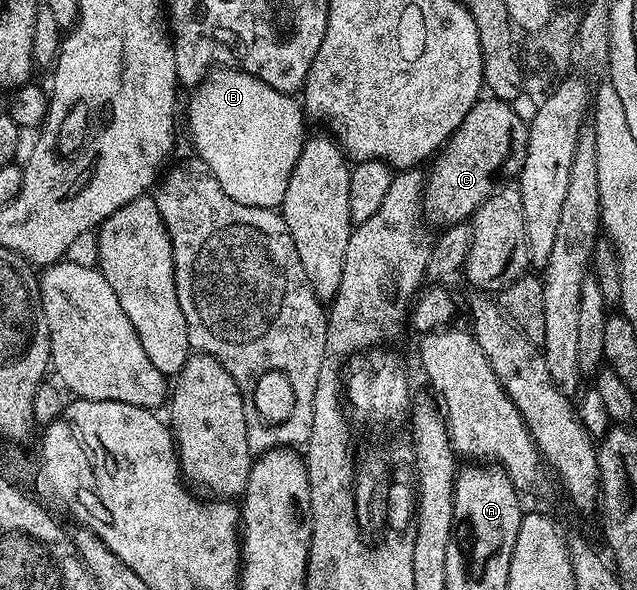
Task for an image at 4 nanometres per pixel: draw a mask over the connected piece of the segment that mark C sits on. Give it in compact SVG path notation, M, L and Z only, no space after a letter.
M492 96L480 97L462 119L461 126L434 159L431 172L425 178L425 198L428 211L443 226L464 223L474 215L495 190L493 176L509 160L512 169L523 164L528 146L528 123L516 114L510 101Z

